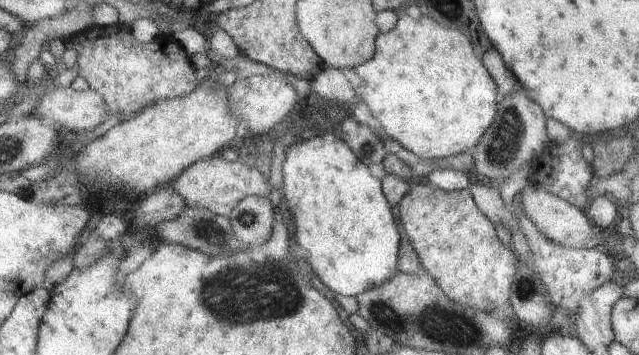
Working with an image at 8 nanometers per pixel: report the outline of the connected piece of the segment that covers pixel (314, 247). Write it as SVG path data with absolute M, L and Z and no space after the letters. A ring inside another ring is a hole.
M324 133L308 140L298 140L286 149L282 171L285 171L284 199L295 217L295 239L309 251L307 263L325 285L341 295L357 297L371 288L390 283L398 271L401 235L391 211L391 204L369 166L357 157L346 141L333 133Z

